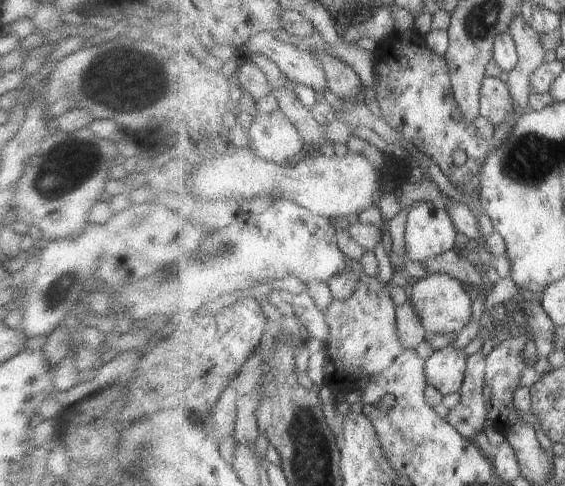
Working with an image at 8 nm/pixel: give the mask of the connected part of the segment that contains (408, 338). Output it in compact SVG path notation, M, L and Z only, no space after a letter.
M410 301L397 307L397 332L407 348L416 349L426 341L427 329Z

